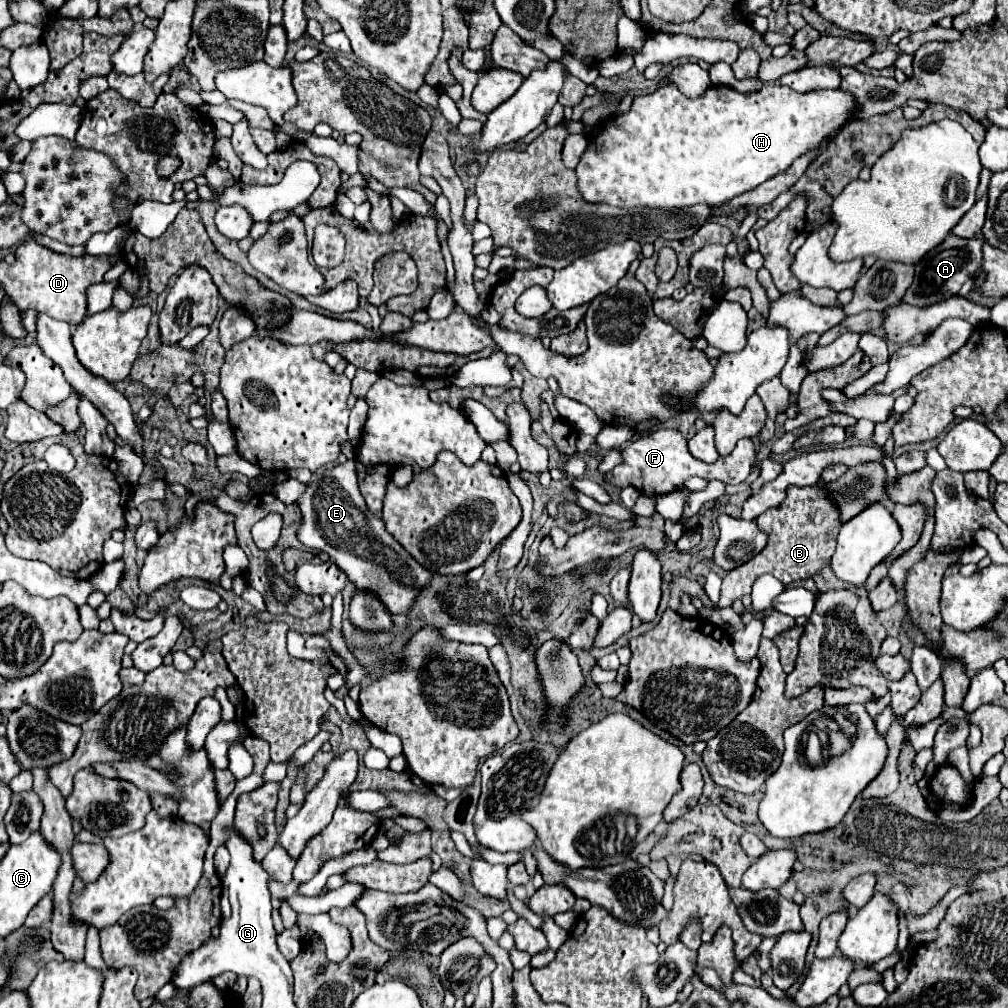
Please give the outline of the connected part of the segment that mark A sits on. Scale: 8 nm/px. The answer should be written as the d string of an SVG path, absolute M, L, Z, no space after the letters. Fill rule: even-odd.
M950 234L942 242L942 246L936 246L934 250L930 250L930 254L926 254L926 258L922 258L922 262L918 262L914 286L910 286L910 290L904 294L902 302L908 302L912 306L930 306L934 302L940 302L944 298L958 294L962 284L978 272L978 268L982 264L982 246L984 244L986 244L984 236L960 238L960 236Z

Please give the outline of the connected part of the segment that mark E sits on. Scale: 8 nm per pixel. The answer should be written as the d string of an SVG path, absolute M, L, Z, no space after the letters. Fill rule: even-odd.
M354 460L336 464L320 478L314 478L304 496L298 498L298 504L304 516L298 538L304 546L326 552L348 574L356 588L378 592L392 614L410 614L418 594L430 584L434 574L414 562L414 558L386 532L382 518L366 508L356 484Z

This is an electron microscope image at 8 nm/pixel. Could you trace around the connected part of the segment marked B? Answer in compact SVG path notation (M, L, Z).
M816 482L812 486L790 486L786 490L786 500L766 510L756 518L758 528L768 534L768 542L760 554L756 554L750 562L730 570L722 582L722 596L720 606L730 606L736 598L742 598L750 594L750 588L756 580L756 576L772 574L782 584L790 584L798 578L810 578L818 574L824 566L830 566L830 558L836 550L836 534L842 526L840 510L836 502L830 498L832 494L824 486L824 482Z

